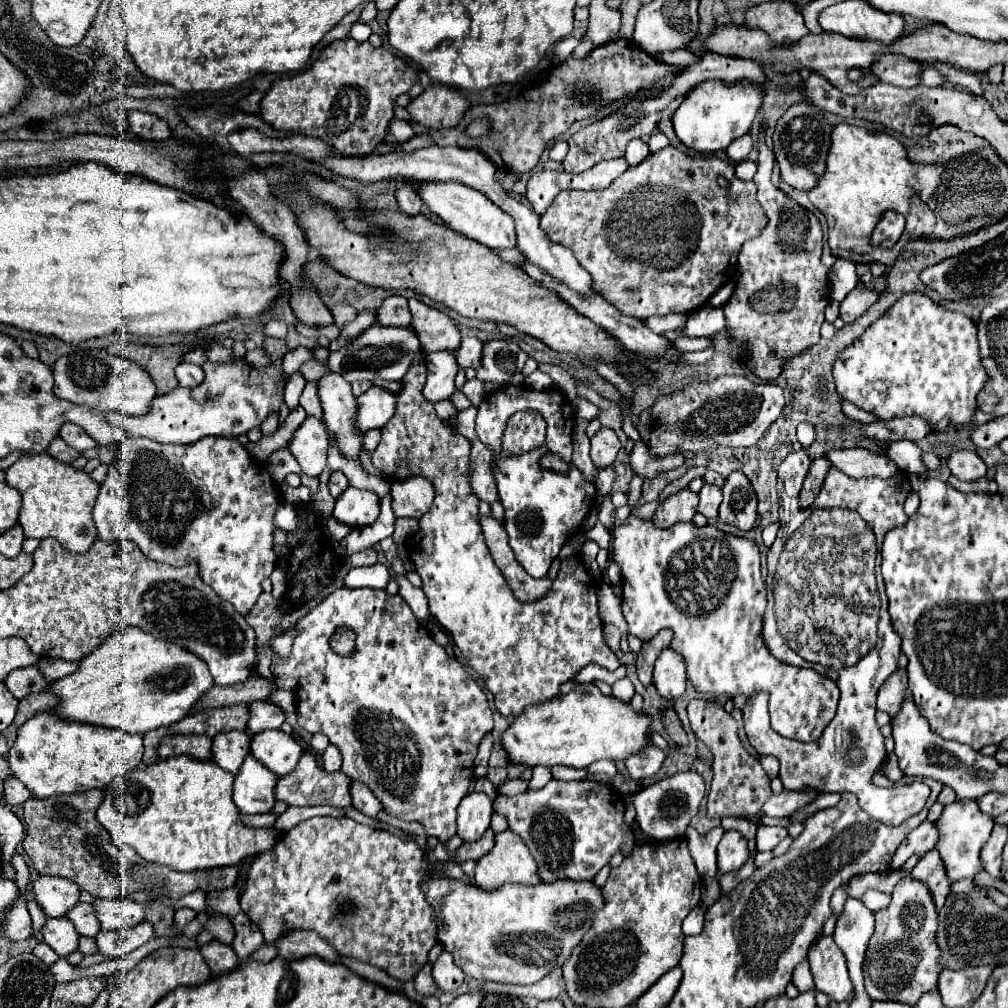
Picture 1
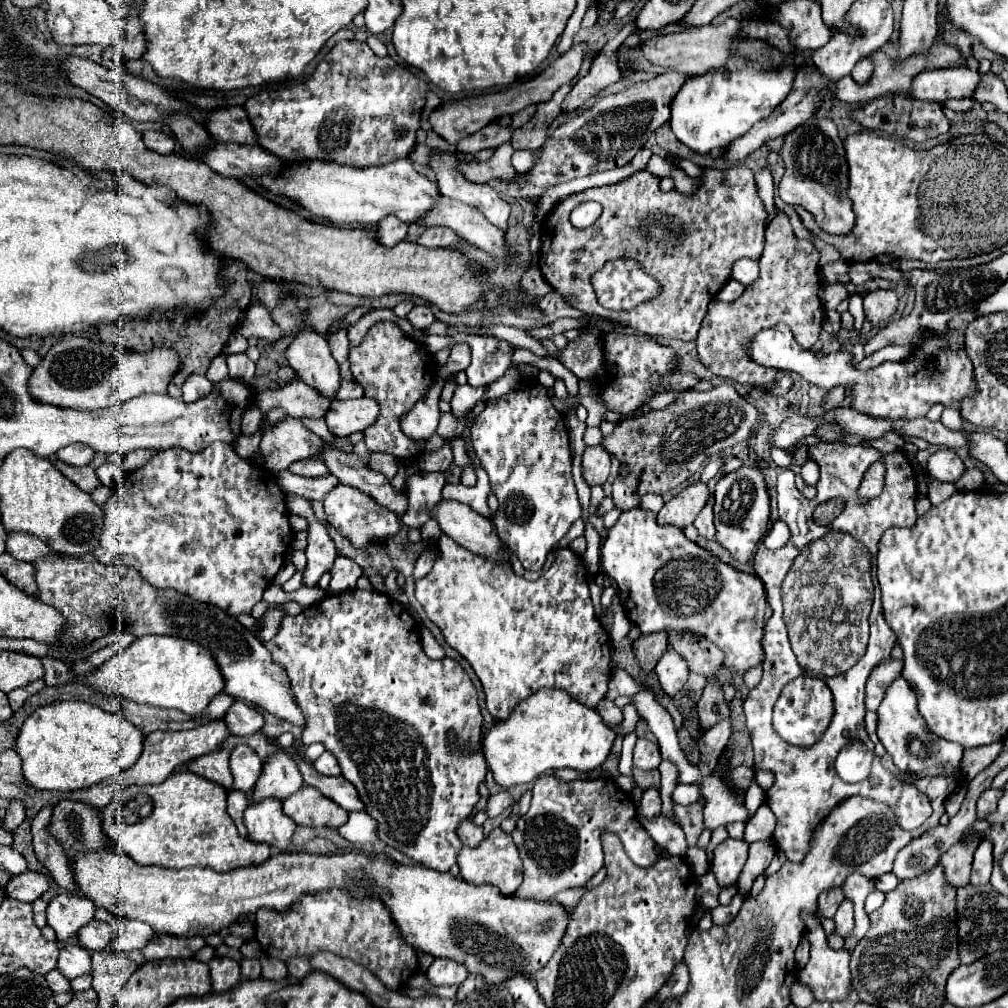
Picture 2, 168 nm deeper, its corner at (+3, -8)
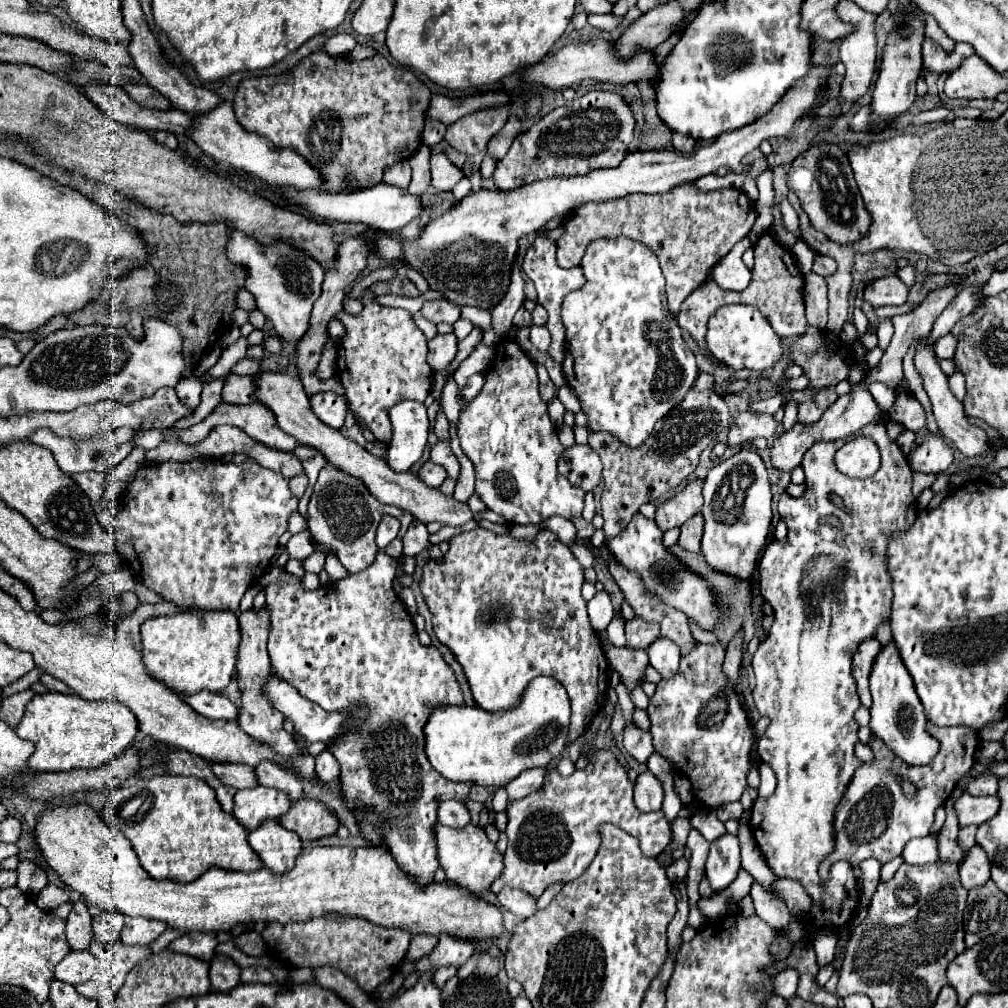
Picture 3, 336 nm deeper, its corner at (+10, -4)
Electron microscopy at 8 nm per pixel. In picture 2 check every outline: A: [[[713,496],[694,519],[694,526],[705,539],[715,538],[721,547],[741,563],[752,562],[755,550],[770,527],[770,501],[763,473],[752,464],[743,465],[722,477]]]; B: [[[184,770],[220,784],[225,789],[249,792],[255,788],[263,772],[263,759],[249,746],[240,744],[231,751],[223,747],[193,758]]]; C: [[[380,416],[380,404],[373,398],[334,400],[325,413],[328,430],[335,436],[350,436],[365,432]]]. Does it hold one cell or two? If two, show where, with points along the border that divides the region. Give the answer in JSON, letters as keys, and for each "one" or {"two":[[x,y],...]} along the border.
{"A":{"two":[[712,496],[714,501],[712,513],[715,537]]},"B":{"two":[[231,751],[227,764],[232,778],[232,788]]},"C":"one"}

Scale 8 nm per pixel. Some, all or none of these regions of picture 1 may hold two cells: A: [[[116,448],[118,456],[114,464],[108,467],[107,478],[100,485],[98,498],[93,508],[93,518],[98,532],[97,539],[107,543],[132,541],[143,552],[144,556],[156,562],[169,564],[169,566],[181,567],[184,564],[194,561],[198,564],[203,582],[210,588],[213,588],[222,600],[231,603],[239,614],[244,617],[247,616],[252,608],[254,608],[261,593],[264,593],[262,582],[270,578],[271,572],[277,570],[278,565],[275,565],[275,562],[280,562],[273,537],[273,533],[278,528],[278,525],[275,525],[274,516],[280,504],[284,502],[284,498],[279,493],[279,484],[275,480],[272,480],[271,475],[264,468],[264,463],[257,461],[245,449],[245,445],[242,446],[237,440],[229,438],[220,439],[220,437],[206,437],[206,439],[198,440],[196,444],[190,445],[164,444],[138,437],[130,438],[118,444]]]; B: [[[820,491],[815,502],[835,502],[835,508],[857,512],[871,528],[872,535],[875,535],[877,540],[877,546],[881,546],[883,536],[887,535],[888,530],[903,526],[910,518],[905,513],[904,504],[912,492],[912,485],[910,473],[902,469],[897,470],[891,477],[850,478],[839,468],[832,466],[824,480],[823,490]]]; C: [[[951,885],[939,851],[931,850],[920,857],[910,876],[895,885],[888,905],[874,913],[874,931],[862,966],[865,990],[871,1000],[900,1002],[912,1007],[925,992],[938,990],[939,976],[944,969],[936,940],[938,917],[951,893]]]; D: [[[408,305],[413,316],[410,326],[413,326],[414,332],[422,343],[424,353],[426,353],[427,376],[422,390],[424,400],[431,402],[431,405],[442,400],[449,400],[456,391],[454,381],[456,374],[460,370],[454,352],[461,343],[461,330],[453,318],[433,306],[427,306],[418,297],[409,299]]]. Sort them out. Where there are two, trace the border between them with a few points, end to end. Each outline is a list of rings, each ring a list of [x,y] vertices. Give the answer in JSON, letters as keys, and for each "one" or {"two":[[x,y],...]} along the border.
{"A":"one","B":"one","C":{"two":[[910,876],[920,879],[930,889],[933,902],[939,909]]},"D":{"two":[[453,353],[449,350],[439,350],[426,354]]}}

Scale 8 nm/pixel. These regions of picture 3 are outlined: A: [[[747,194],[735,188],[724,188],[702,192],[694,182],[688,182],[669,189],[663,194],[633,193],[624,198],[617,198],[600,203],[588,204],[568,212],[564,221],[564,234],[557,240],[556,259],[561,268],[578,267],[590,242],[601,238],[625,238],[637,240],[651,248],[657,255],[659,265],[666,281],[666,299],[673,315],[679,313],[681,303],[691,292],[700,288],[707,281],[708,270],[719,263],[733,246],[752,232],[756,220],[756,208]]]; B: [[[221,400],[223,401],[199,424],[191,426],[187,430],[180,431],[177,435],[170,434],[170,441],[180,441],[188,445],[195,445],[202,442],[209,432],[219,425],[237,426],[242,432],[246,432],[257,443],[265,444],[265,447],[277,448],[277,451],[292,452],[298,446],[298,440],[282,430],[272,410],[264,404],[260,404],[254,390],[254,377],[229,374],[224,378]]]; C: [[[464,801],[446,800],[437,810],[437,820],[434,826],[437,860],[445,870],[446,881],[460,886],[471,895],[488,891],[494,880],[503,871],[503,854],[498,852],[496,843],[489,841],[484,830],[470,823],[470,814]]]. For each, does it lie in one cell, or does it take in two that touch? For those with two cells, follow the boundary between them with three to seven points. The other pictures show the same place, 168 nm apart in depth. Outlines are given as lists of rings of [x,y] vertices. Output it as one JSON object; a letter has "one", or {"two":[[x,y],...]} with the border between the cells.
{"A":"one","B":{"two":[[257,401],[245,404],[222,403]]},"C":{"two":[[438,821],[450,827],[463,826],[466,823],[470,823]]}}

